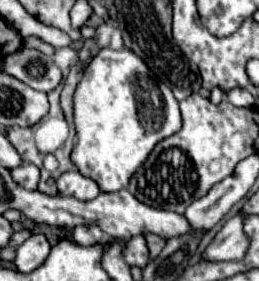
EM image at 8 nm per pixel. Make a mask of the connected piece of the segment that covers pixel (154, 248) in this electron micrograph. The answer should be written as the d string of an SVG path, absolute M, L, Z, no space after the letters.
M143 233L143 237L145 237L147 247L149 247L149 261L153 261L161 253L161 249L165 247L167 241L163 237L159 237L159 235L153 235L153 233Z

